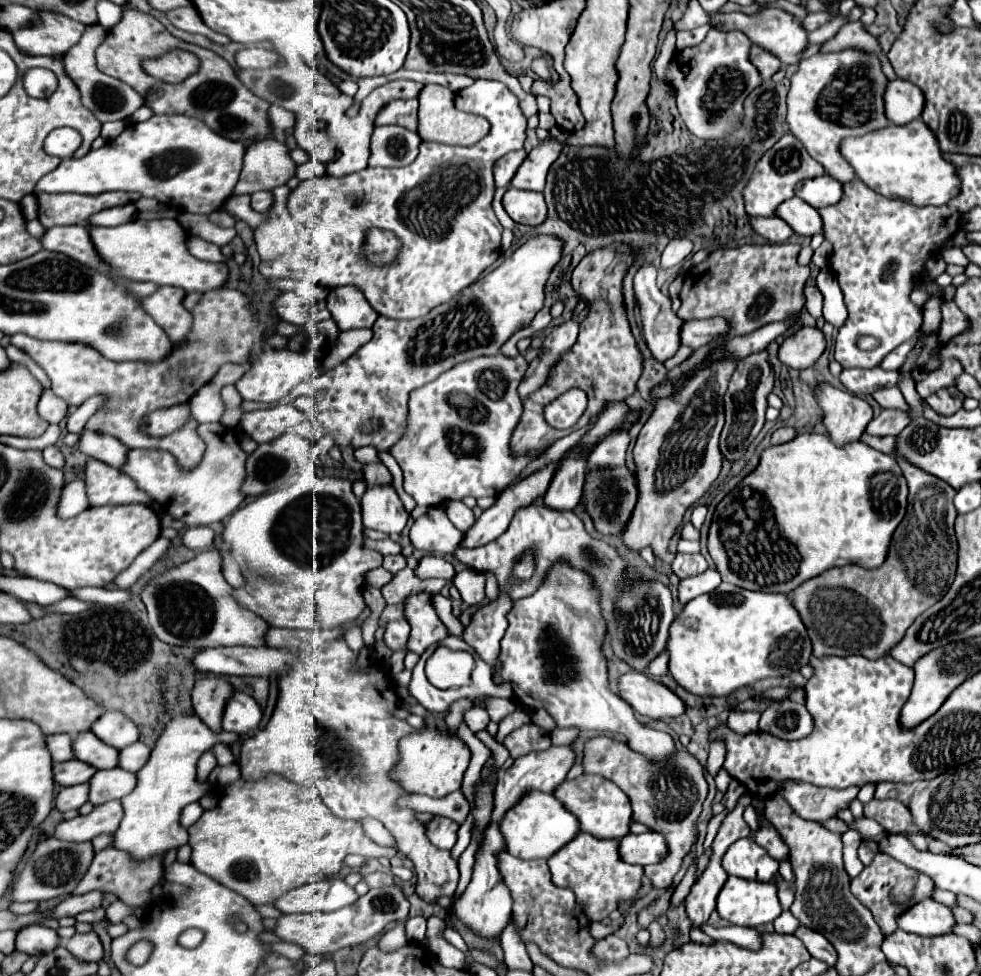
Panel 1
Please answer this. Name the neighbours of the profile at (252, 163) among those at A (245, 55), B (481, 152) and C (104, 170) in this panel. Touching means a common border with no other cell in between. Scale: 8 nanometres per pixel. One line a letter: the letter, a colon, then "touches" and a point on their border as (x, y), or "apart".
A: apart
B: touches (278, 186)
C: touches (240, 170)

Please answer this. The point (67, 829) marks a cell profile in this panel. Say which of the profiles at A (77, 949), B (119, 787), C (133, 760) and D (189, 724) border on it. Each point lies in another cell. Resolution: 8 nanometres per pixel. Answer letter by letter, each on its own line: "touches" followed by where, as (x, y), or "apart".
A: apart
B: touches (106, 801)
C: apart
D: touches (122, 818)

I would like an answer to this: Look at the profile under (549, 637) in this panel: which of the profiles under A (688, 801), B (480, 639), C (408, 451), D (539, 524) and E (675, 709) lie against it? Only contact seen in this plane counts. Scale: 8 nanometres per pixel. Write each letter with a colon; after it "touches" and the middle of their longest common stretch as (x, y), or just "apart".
A: touches (646, 758)
B: touches (501, 639)
C: apart
D: touches (591, 584)
E: touches (627, 704)

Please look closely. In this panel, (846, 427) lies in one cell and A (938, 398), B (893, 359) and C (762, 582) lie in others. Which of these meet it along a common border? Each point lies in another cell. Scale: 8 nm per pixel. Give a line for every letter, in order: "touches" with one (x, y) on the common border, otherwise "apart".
A: apart
B: apart
C: touches (837, 443)

